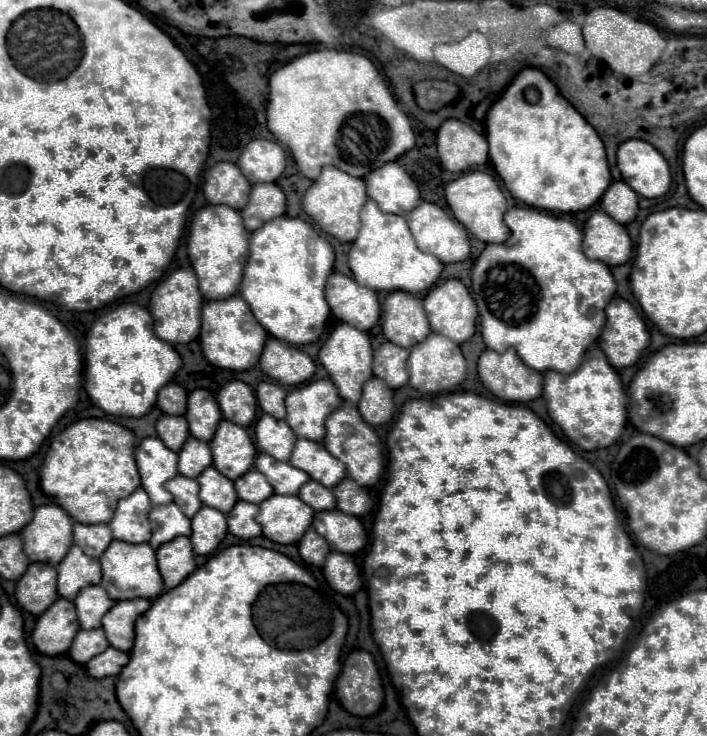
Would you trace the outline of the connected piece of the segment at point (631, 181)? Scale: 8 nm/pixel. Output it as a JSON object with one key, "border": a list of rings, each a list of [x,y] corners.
{"border":[[[629,139],[621,143],[617,149],[617,167],[623,175],[623,181],[641,197],[661,197],[669,189],[669,165],[647,141]]]}

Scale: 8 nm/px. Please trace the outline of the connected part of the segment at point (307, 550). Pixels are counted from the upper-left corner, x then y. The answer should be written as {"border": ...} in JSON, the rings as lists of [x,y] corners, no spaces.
{"border":[[[307,529],[307,535],[303,535],[303,539],[299,541],[299,555],[305,563],[315,565],[315,567],[323,567],[325,557],[329,553],[329,545],[327,541],[313,529]]]}

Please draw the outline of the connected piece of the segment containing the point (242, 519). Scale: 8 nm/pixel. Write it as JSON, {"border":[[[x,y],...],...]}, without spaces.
{"border":[[[237,501],[235,507],[227,513],[227,525],[229,533],[233,533],[239,539],[251,539],[261,535],[261,527],[255,521],[259,507],[247,501]]]}

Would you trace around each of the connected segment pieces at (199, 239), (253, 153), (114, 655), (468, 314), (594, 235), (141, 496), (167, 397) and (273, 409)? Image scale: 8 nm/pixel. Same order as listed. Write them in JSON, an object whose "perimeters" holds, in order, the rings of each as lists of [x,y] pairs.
{"perimeters":[[[[207,205],[199,209],[189,225],[187,253],[205,299],[225,299],[235,295],[239,291],[243,267],[249,255],[249,233],[245,231],[239,211],[227,205]]],[[[253,139],[239,155],[239,169],[249,183],[275,181],[285,171],[285,151],[279,143],[269,139]]],[[[107,647],[107,651],[95,655],[85,667],[91,677],[109,677],[119,675],[119,671],[129,663],[129,655],[125,651],[119,651],[115,647]]],[[[447,279],[429,289],[423,307],[435,333],[447,335],[455,343],[465,343],[473,337],[477,307],[469,289],[459,279]]],[[[595,211],[585,223],[583,253],[609,267],[621,265],[631,257],[631,237],[627,229],[615,223],[605,211]]],[[[141,487],[133,491],[129,497],[121,499],[117,503],[113,519],[109,521],[113,537],[125,543],[147,543],[153,531],[151,521],[147,519],[149,509],[149,497]]],[[[169,383],[163,391],[159,391],[157,405],[167,415],[183,415],[187,411],[187,391],[183,391],[177,383]]],[[[259,383],[257,387],[257,401],[259,401],[259,407],[261,411],[277,417],[277,419],[283,419],[285,417],[285,391],[275,385],[275,383]]]]}

